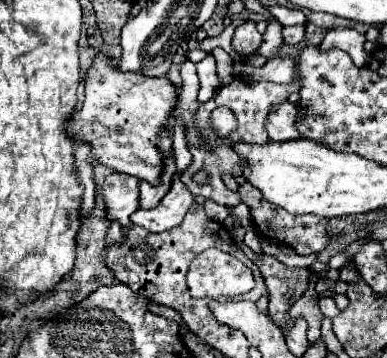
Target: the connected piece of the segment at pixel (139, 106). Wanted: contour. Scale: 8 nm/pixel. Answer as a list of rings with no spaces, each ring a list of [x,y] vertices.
[[[98,53],[92,59],[92,65],[84,77],[84,83],[86,83],[86,89],[84,89],[82,107],[76,109],[66,121],[66,133],[76,143],[88,143],[92,147],[96,161],[114,169],[116,173],[132,175],[152,185],[158,183],[158,175],[162,173],[162,151],[158,151],[158,147],[154,145],[154,139],[158,137],[158,131],[164,127],[164,121],[170,117],[170,113],[176,107],[178,89],[166,77],[146,77],[142,73],[124,73],[118,69],[116,63],[112,63],[110,57],[102,53]]]

